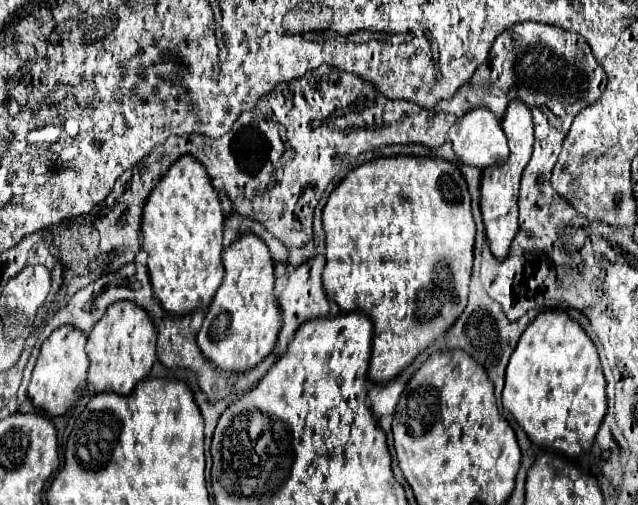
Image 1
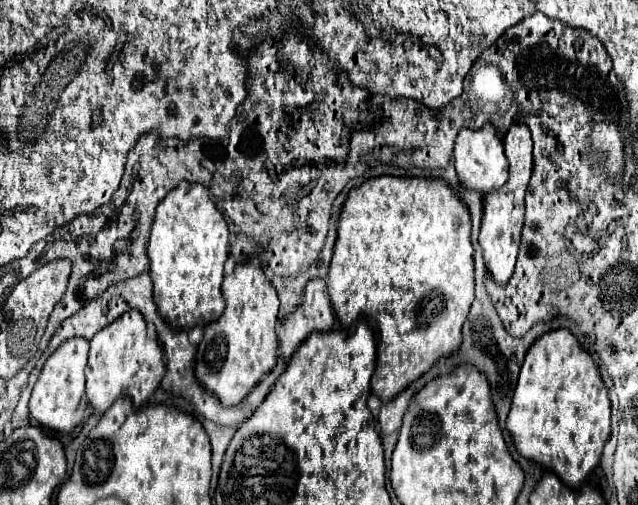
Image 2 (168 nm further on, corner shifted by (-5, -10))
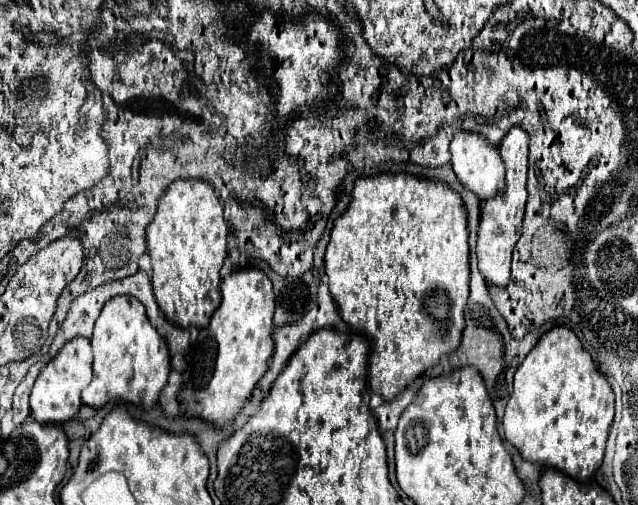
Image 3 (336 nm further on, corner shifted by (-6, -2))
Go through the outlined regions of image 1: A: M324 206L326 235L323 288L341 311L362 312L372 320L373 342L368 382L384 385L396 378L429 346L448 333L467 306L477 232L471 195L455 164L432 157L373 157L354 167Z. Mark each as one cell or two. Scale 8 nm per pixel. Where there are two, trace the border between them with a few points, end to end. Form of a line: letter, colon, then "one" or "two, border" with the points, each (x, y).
A: one

